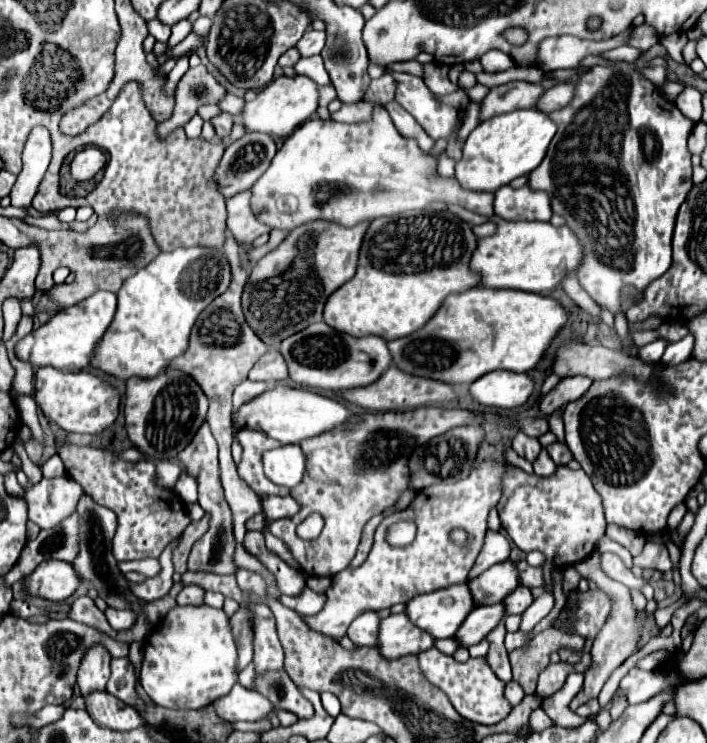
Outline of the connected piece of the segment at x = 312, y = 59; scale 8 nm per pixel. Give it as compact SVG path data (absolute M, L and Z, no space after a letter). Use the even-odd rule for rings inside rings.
M308 56L308 58L300 58L294 66L296 74L304 74L304 76L310 76L314 82L318 82L320 86L324 84L330 84L330 78L324 70L324 64L322 64L322 56Z

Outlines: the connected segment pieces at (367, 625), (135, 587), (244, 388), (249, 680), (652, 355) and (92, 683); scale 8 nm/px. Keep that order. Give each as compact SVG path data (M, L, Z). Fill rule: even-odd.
M364 612L350 624L346 634L356 646L376 646L378 644L378 624L380 624L380 616L376 612Z
M176 540L170 542L166 546L166 550L162 552L162 556L160 556L162 570L160 570L158 576L144 578L142 582L128 582L128 586L130 586L130 590L134 592L136 598L140 598L144 602L154 602L154 600L158 600L158 598L162 598L162 596L168 594L168 590L172 588L172 574L174 574L172 558L170 558L174 544L176 544Z
M244 380L236 390L234 390L234 410L240 408L240 404L248 402L254 396L260 396L262 392L266 392L270 386L266 382L252 382L252 380Z
M248 664L248 666L244 668L244 672L240 672L238 682L240 682L244 688L254 690L254 678L256 678L256 674L254 674L254 664Z
M666 340L650 342L650 344L646 344L646 346L642 346L642 348L638 350L638 358L640 358L642 362L646 362L646 364L656 364L656 362L660 362L666 346L668 346Z
M94 646L86 652L78 672L78 686L82 696L86 698L90 692L98 692L106 688L110 678L110 654L102 646Z

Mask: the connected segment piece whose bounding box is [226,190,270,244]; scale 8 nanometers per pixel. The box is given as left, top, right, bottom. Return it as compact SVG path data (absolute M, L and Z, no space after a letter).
M250 190L228 198L226 208L228 208L226 226L230 228L238 242L250 244L258 236L270 234L270 228L266 228L266 224L262 224L258 216L254 216L254 210L250 208Z

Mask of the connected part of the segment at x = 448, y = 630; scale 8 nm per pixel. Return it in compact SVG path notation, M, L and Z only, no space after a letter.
M452 584L438 592L414 596L408 602L408 618L434 638L454 638L462 620L474 610L474 598L468 584Z

